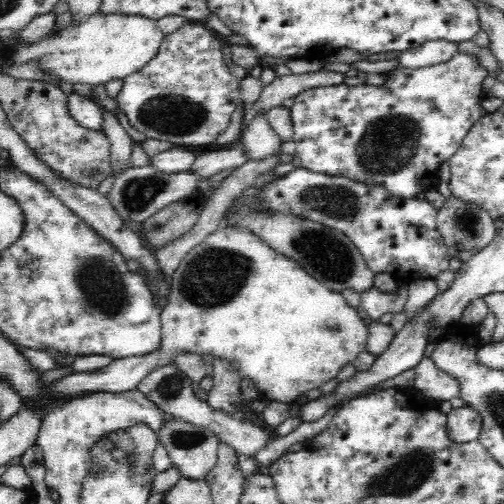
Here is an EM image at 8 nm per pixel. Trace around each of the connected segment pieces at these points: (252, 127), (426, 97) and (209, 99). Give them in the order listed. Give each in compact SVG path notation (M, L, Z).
M262 113L257 114L254 117L254 120L243 129L241 138L238 142L242 143L242 151L244 151L244 155L246 155L246 160L248 161L259 161L268 157L278 157L278 162L280 162L279 156L283 154L280 147L283 140L278 136L276 131L270 128L268 121L266 121L265 115L262 115Z
M457 52L448 62L436 66L426 66L426 68L418 70L399 68L398 72L386 81L386 85L381 87L375 85L348 86L342 83L336 86L319 86L318 88L304 90L293 98L293 104L288 109L293 128L293 138L291 140L296 144L296 158L300 158L302 167L312 172L346 177L368 187L382 187L398 198L416 199L420 192L427 192L430 189L436 181L440 163L449 160L460 148L466 133L483 117L483 109L480 107L480 103L484 100L486 94L482 91L482 80L487 76L486 70L479 66L478 59L474 59L472 55Z
M196 22L184 23L176 32L162 39L158 52L147 64L123 78L121 90L114 100L118 110L128 118L130 125L149 139L168 140L179 148L212 146L216 137L228 128L232 113L239 105L239 78L225 66L223 42L210 30Z

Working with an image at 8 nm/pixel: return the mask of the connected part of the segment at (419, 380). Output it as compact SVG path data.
M422 357L414 367L412 388L432 401L449 401L458 396L458 383L440 370L430 357Z

